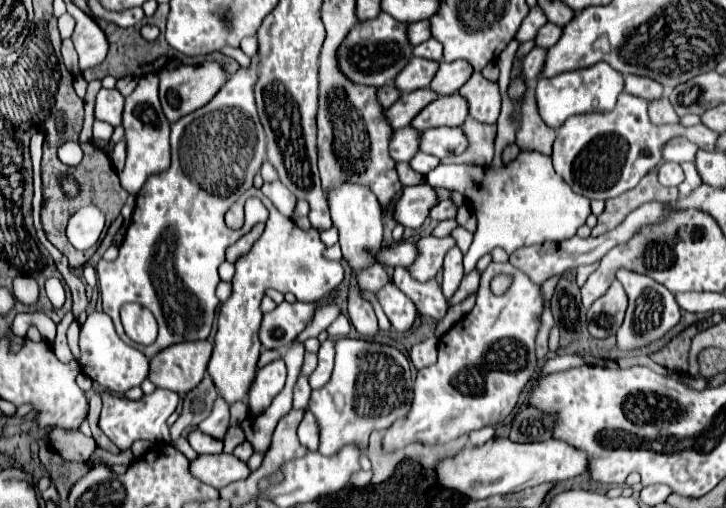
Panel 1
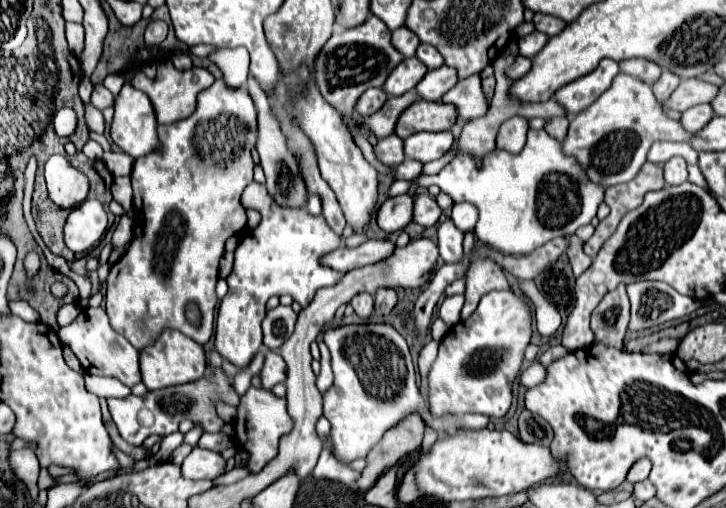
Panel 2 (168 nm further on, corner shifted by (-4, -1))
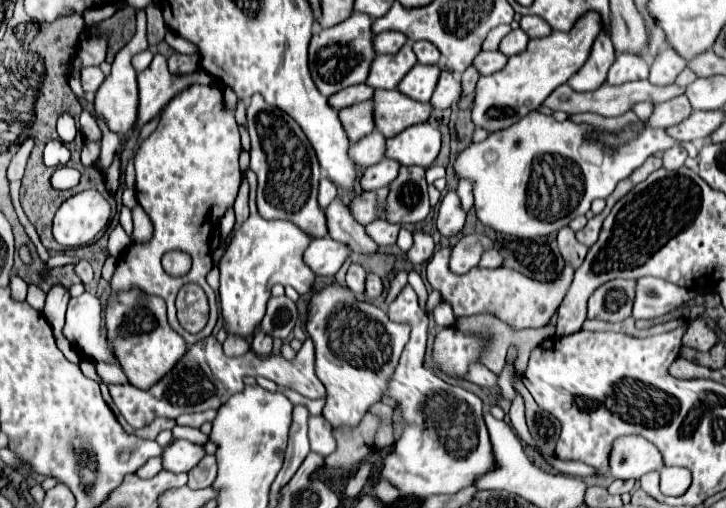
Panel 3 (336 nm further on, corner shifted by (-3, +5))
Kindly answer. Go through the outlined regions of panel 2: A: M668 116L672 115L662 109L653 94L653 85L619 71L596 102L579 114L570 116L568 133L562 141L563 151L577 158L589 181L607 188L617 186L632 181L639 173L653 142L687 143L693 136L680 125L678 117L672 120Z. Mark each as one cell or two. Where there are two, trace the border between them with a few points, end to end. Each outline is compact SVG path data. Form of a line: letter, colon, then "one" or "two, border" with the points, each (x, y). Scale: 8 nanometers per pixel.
A: one

